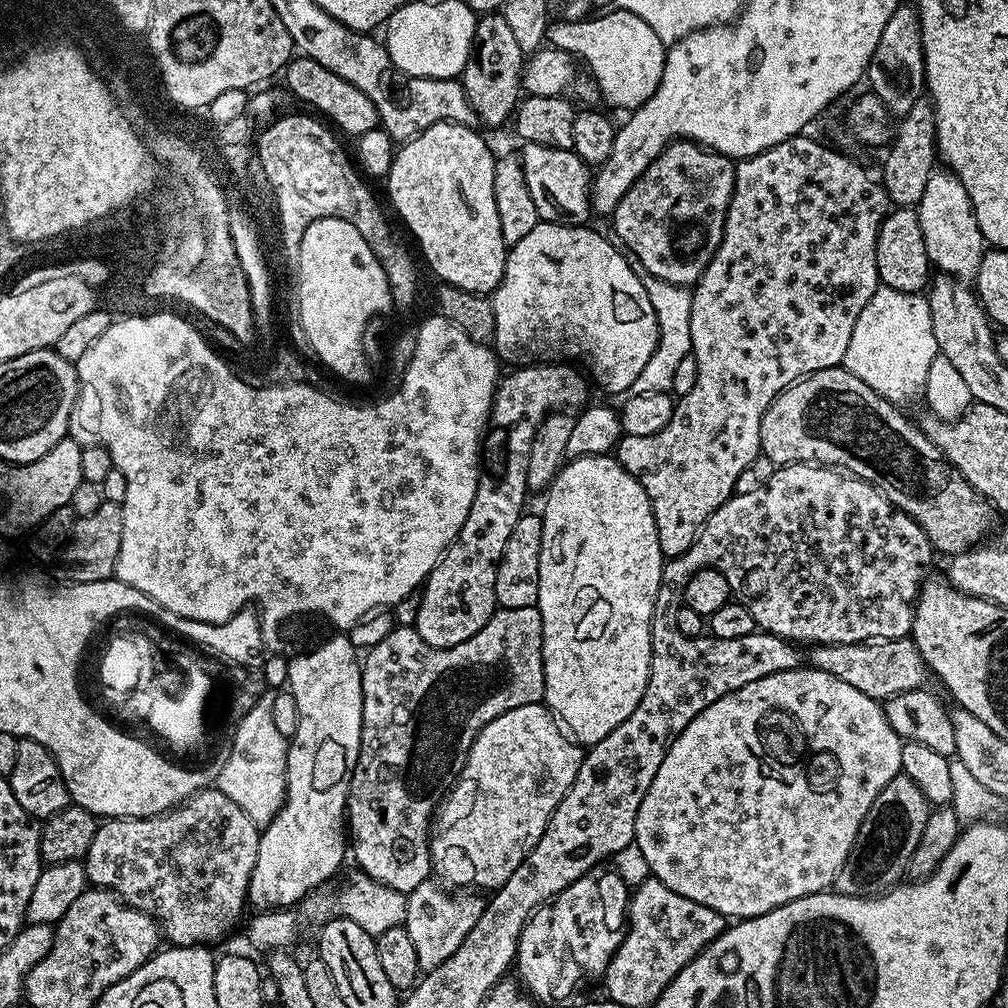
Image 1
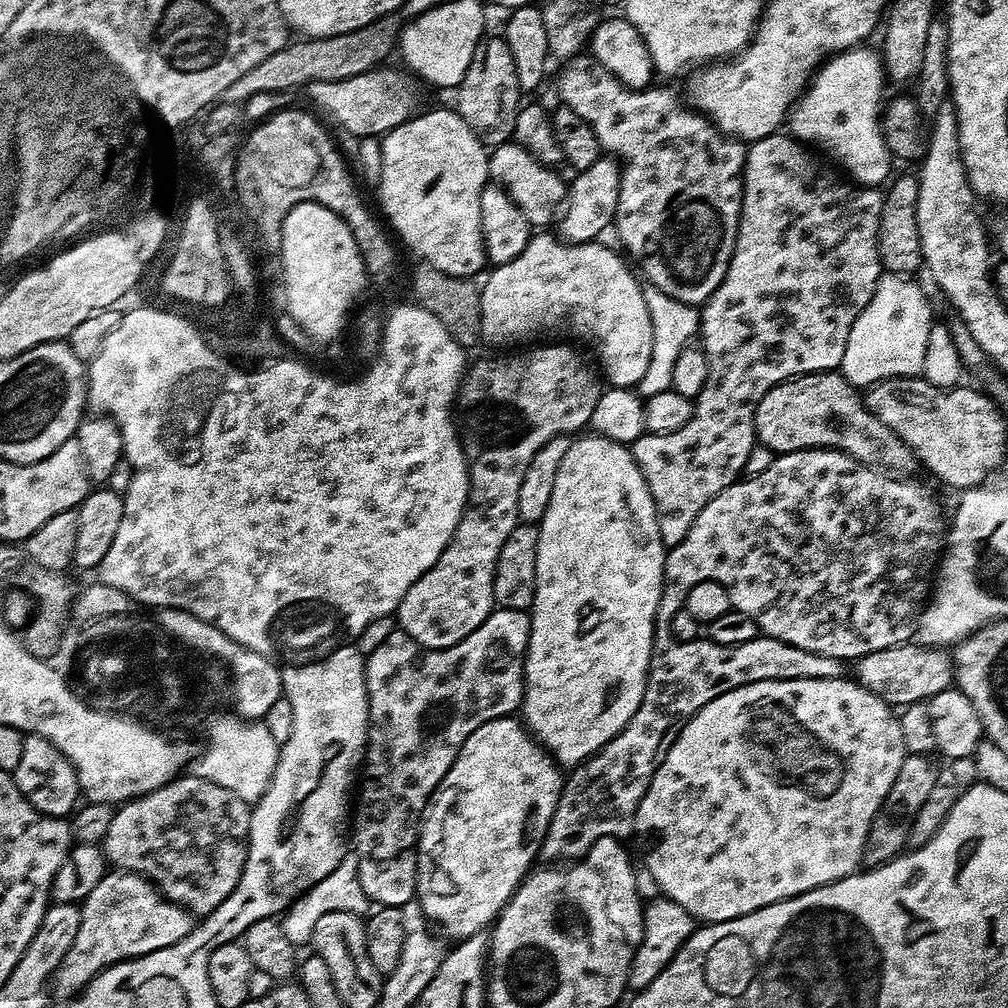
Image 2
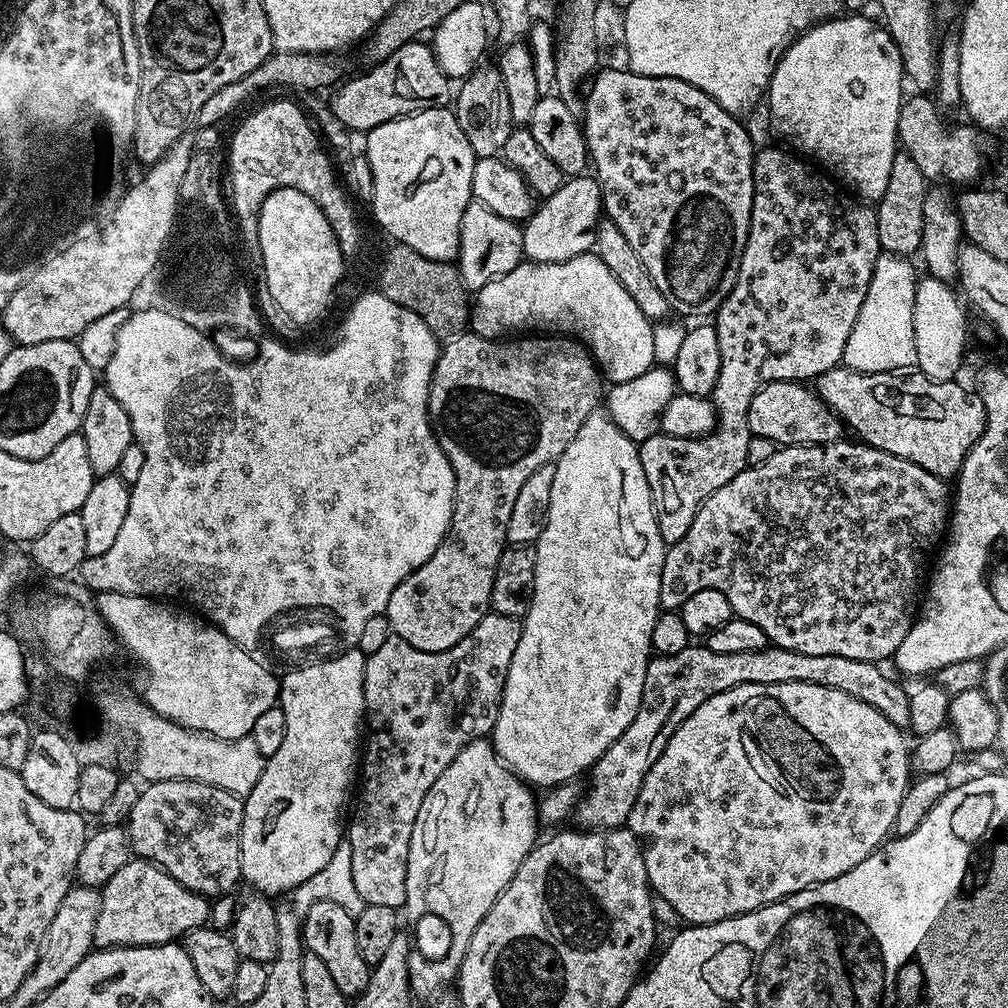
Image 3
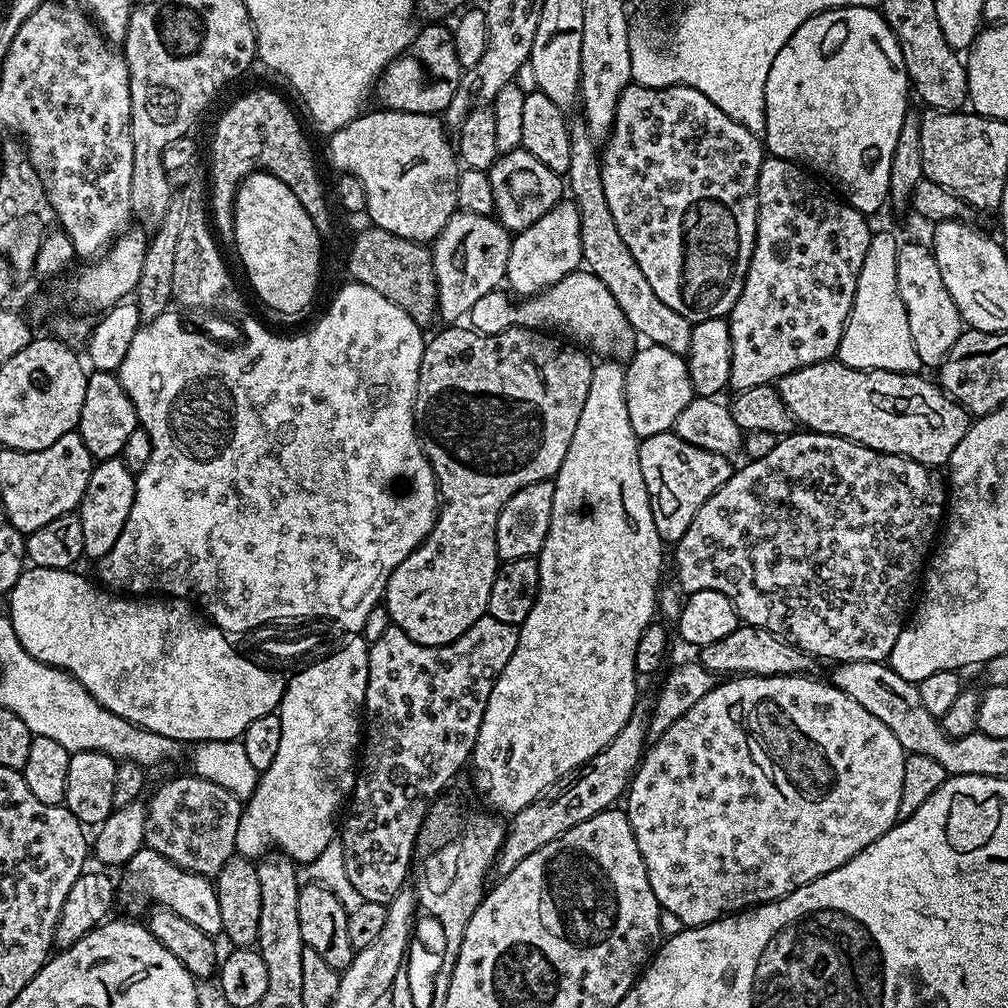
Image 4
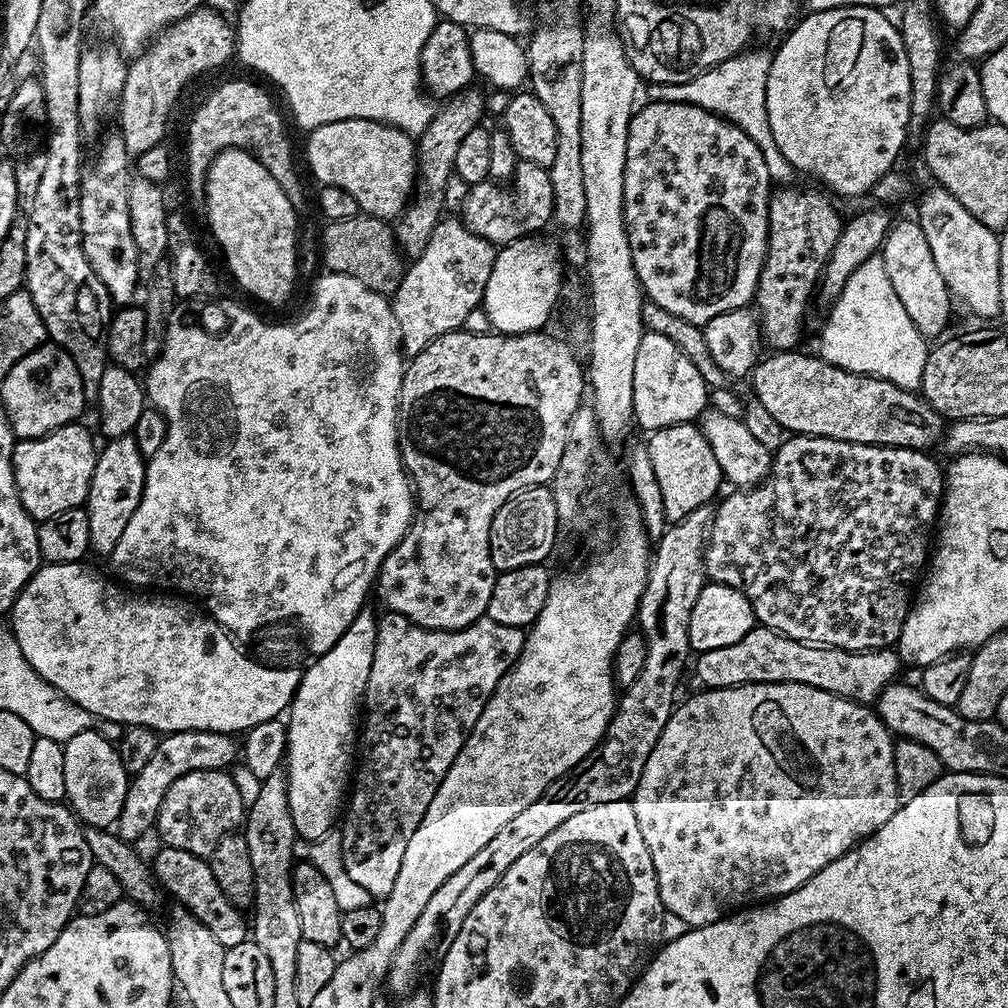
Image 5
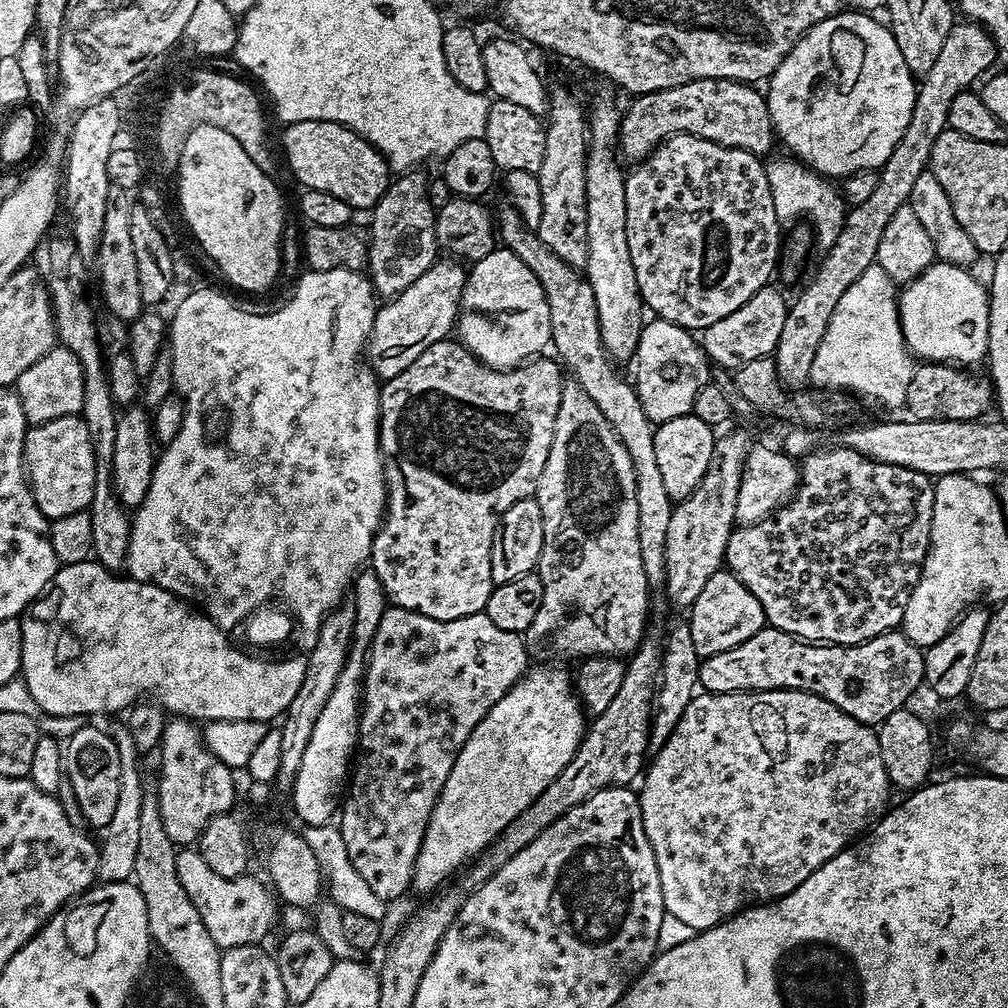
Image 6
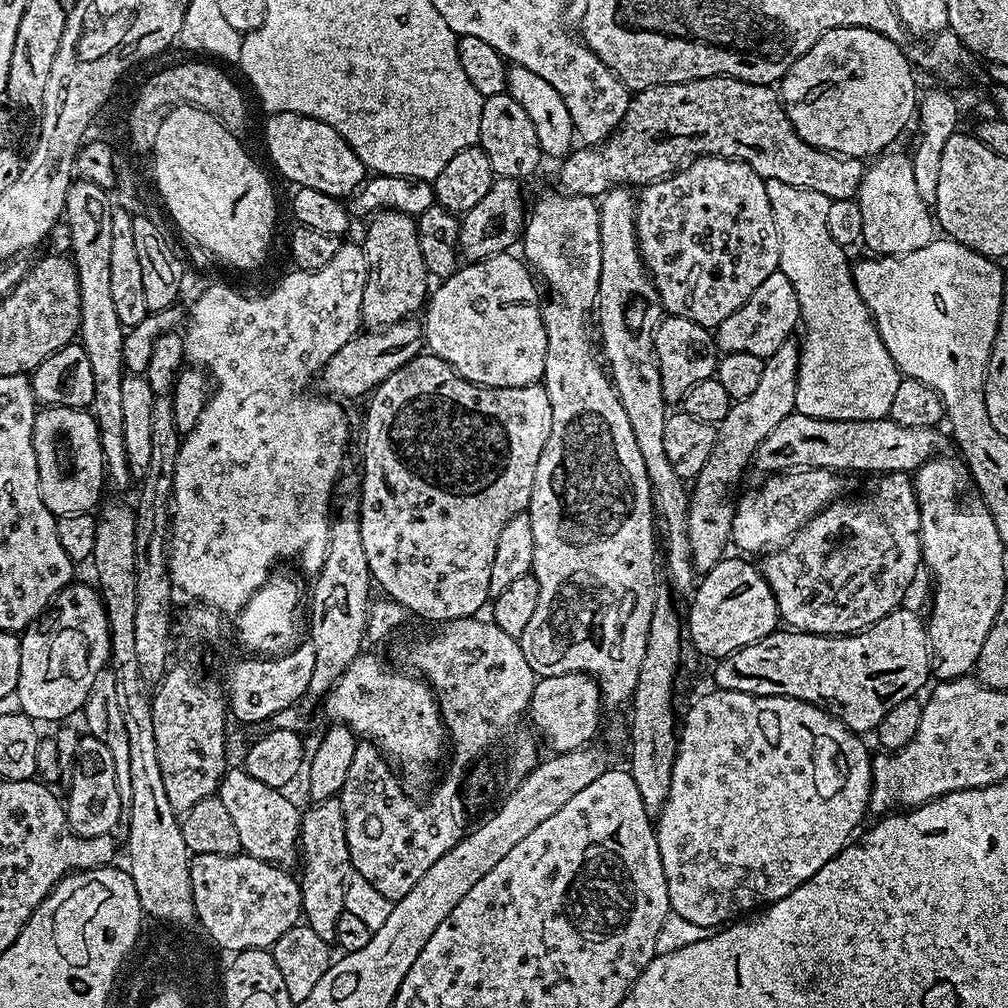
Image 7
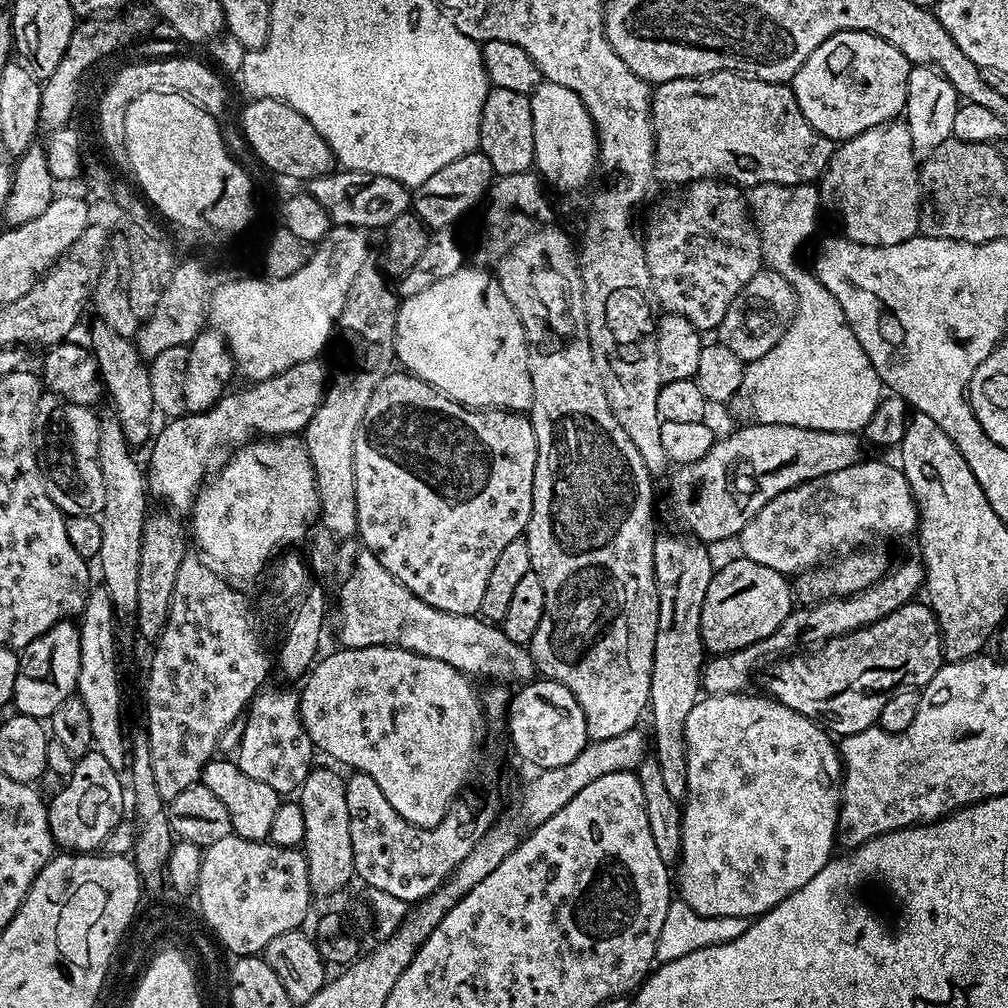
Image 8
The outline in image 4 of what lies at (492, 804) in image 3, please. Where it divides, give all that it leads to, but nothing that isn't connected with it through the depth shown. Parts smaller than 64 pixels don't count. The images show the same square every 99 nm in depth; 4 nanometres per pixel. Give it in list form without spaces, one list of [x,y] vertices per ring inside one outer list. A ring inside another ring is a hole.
[[[444,798],[437,799],[432,805],[426,826],[420,830],[419,847],[436,848],[414,872],[416,884],[414,892],[418,904],[425,908],[431,919],[438,919],[442,931],[446,934],[448,948],[458,954],[462,946],[462,938],[474,910],[484,899],[486,883],[484,879],[488,871],[493,871],[496,857],[504,844],[506,824],[495,815],[476,816],[468,825],[460,824],[460,816],[452,804],[447,804]],[[496,819],[496,820],[495,820]],[[417,871],[417,872],[416,872]]]

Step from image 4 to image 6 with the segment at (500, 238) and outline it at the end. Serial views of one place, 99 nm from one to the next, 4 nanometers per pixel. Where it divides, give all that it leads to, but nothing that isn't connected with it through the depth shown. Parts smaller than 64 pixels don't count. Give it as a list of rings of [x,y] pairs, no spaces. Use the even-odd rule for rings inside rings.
[[[440,258],[415,282],[410,282],[402,294],[381,303],[376,310],[374,326],[368,336],[366,360],[381,381],[394,378],[410,366],[423,352],[430,350],[434,342],[449,339],[448,332],[457,327],[460,299],[468,272],[456,258]]]

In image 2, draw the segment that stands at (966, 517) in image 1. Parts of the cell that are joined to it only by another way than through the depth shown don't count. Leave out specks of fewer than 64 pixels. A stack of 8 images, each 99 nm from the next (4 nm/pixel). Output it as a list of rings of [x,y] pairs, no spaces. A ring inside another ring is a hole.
[[[836,370],[807,372],[804,376],[796,376],[792,380],[774,386],[764,395],[762,402],[758,402],[754,414],[754,426],[757,441],[777,454],[797,452],[803,448],[834,448],[838,452],[853,456],[857,462],[865,464],[867,468],[875,468],[897,478],[911,477],[912,471],[918,468],[918,461],[910,446],[906,446],[906,442],[902,442],[902,438],[898,438],[898,434],[890,430],[890,426],[886,426],[868,409],[856,385]]]

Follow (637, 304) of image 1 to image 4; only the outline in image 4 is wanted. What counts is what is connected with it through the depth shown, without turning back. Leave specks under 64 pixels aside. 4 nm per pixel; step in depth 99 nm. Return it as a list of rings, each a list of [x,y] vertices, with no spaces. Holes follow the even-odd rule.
[[[589,270],[566,274],[566,278],[554,282],[549,288],[516,302],[520,304],[512,304],[511,299],[513,297],[504,290],[482,294],[472,307],[471,327],[481,336],[498,334],[513,326],[556,333],[583,346],[589,353],[597,352],[600,358],[611,358],[616,362],[631,360],[638,347],[638,335],[614,300],[614,295],[606,288],[606,283]]]

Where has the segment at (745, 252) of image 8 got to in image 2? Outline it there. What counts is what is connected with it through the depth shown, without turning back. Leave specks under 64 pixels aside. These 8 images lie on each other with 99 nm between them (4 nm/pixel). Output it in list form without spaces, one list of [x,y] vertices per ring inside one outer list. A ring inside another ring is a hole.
[[[591,54],[573,56],[563,66],[556,80],[559,103],[587,122],[607,155],[628,156],[620,173],[614,221],[614,232],[624,243],[623,251],[640,263],[639,271],[648,275],[647,283],[662,290],[662,294],[670,294],[678,302],[704,305],[710,294],[718,290],[734,254],[742,210],[745,145],[721,132],[707,116],[691,107],[683,108],[668,88],[649,86],[631,90]]]

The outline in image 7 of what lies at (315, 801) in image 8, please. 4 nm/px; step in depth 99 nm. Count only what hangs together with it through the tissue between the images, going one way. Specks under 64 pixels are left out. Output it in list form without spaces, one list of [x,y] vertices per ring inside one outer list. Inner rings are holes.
[[[339,799],[321,800],[311,805],[313,808],[309,812],[305,811],[300,818],[300,842],[298,845],[299,855],[304,860],[304,869],[298,872],[300,881],[300,910],[303,923],[307,924],[318,938],[332,942],[336,935],[334,929],[338,926],[338,918],[344,910],[344,891],[350,873],[353,871],[350,850],[346,842],[346,822],[344,821],[344,811]]]

